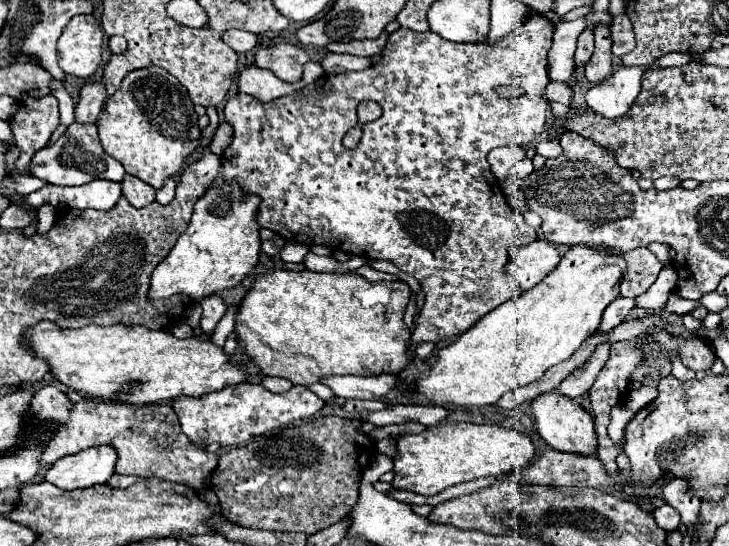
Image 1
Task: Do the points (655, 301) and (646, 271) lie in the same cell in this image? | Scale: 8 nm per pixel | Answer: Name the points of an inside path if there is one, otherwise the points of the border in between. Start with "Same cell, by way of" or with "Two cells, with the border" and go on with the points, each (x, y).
Two cells, with the border (636, 299), (641, 294), (646, 293), (646, 291), (648, 291), (648, 289), (655, 283), (655, 280), (657, 280), (659, 274), (661, 273), (662, 265)

